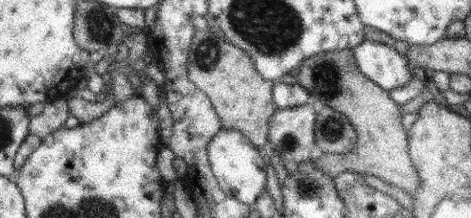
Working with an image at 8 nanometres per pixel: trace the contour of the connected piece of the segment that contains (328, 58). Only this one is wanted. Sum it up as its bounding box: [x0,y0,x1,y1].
[297,48,420,196]

